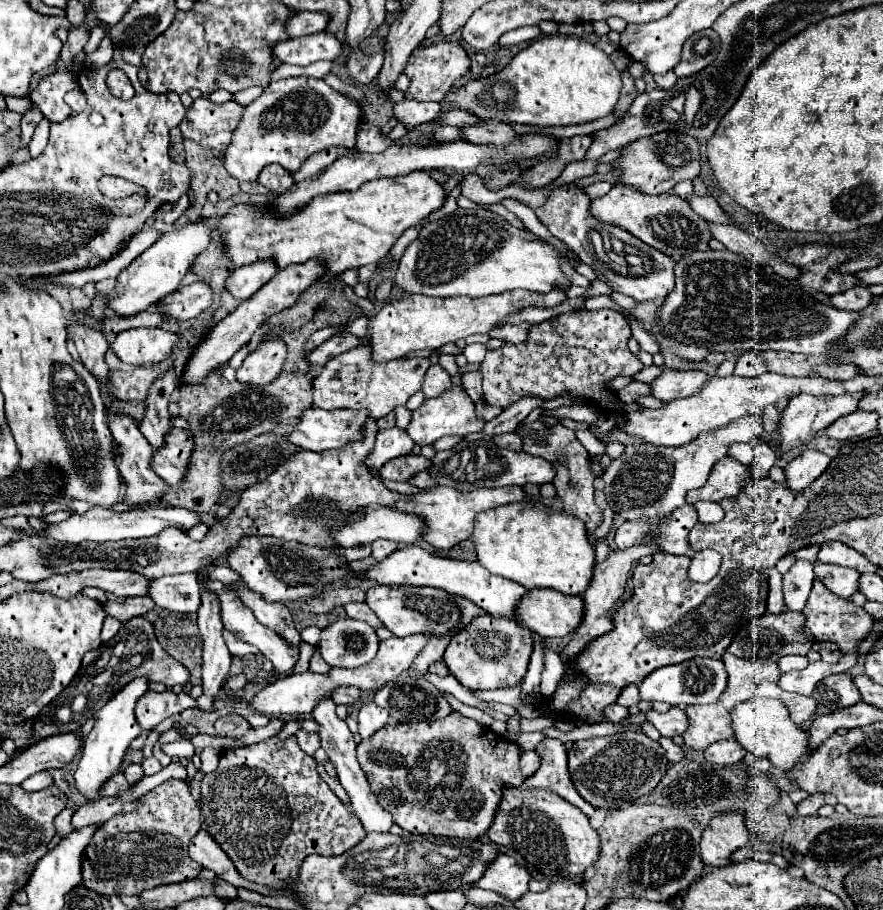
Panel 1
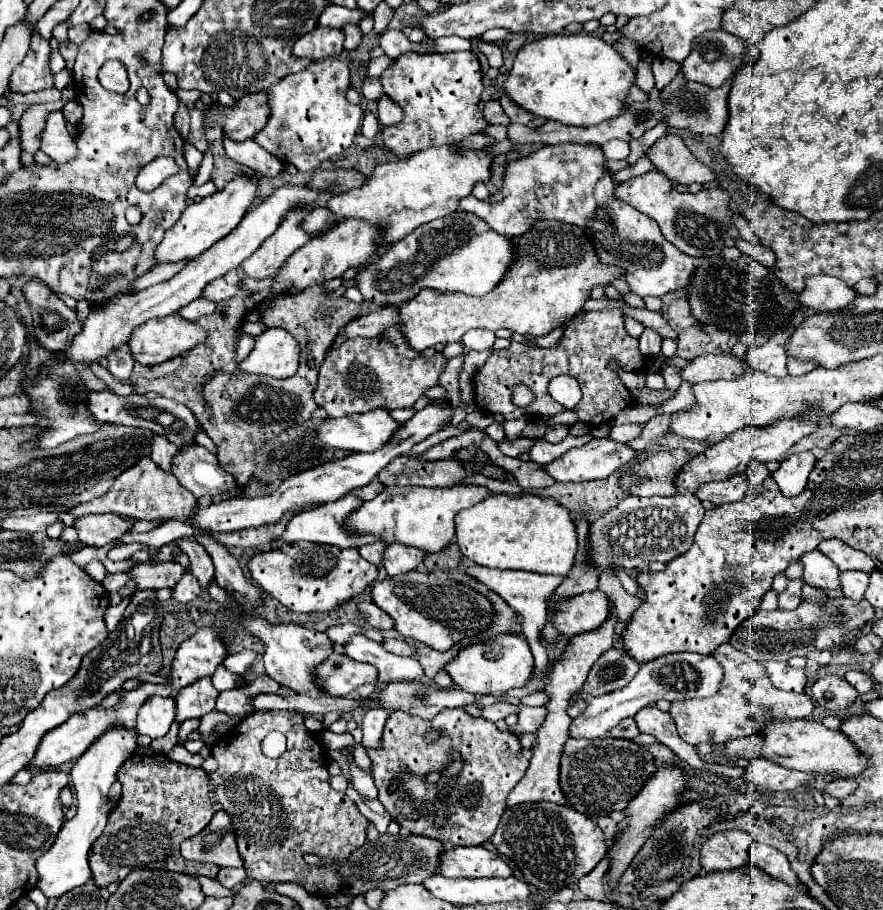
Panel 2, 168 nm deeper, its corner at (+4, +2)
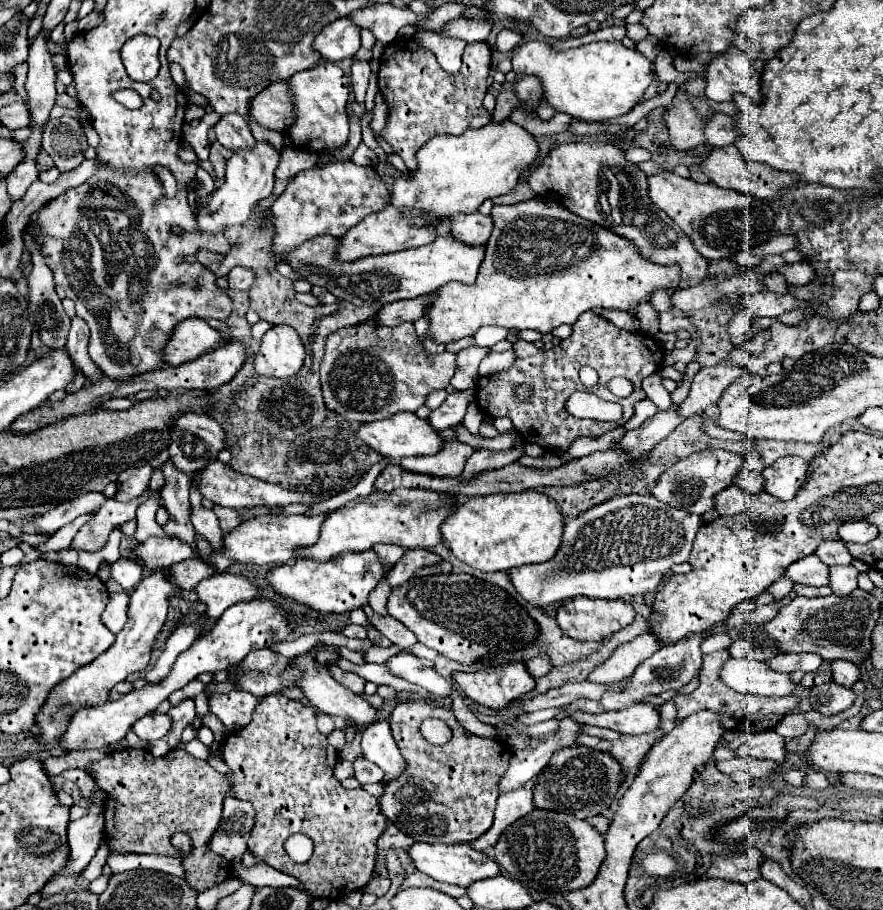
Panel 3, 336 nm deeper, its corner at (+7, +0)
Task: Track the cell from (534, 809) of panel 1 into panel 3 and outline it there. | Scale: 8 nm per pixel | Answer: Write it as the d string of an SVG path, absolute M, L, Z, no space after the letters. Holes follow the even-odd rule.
M533 810L503 832L495 846L495 860L529 892L563 894L585 888L595 880L605 860L605 846L601 834L585 820L549 810Z

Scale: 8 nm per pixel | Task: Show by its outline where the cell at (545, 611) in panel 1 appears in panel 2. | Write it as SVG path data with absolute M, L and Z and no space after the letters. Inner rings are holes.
M600 590L582 592L558 604L558 612L554 612L554 628L562 636L572 638L576 634L598 628L608 618L608 614L610 614L610 600L604 592Z

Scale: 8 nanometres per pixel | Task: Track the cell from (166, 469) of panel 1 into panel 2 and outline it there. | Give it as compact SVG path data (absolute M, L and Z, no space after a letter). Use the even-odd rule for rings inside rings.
M196 442L190 444L190 448L178 450L170 472L196 498L224 494L226 490L232 494L238 492L238 484L234 482L234 478L218 466L216 454L210 456L210 450Z

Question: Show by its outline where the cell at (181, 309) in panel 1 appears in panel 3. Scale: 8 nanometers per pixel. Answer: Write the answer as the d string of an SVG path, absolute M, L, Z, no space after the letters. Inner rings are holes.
M237 266L229 272L229 290L249 290L255 280L255 270Z

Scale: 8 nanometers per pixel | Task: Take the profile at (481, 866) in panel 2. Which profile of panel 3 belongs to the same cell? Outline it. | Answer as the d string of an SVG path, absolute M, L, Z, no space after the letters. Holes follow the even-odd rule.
M415 842L409 850L409 858L413 860L415 868L429 878L437 882L447 882L447 884L457 884L457 886L469 886L471 882L493 878L499 874L499 864L491 858L487 858L483 852L473 850L467 844L459 846L447 846L447 844L427 844L427 842Z

